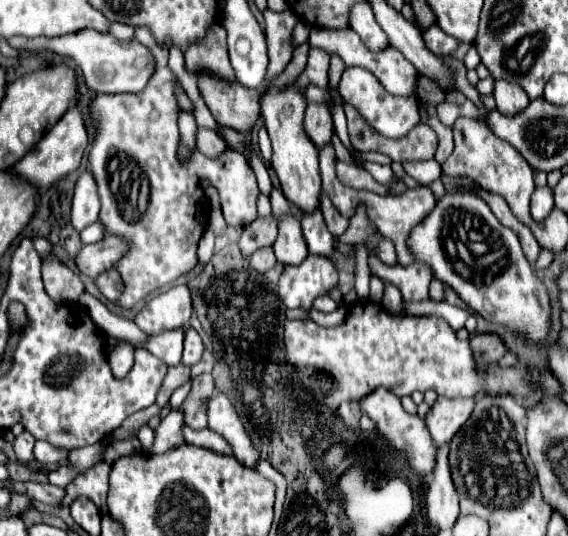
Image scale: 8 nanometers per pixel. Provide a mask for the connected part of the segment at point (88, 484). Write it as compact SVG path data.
M100 461L94 467L90 467L88 471L84 471L82 475L74 477L68 485L66 485L66 495L60 501L60 507L70 507L72 501L76 497L88 497L98 511L104 515L106 509L106 495L108 495L108 475L110 475L110 465Z

